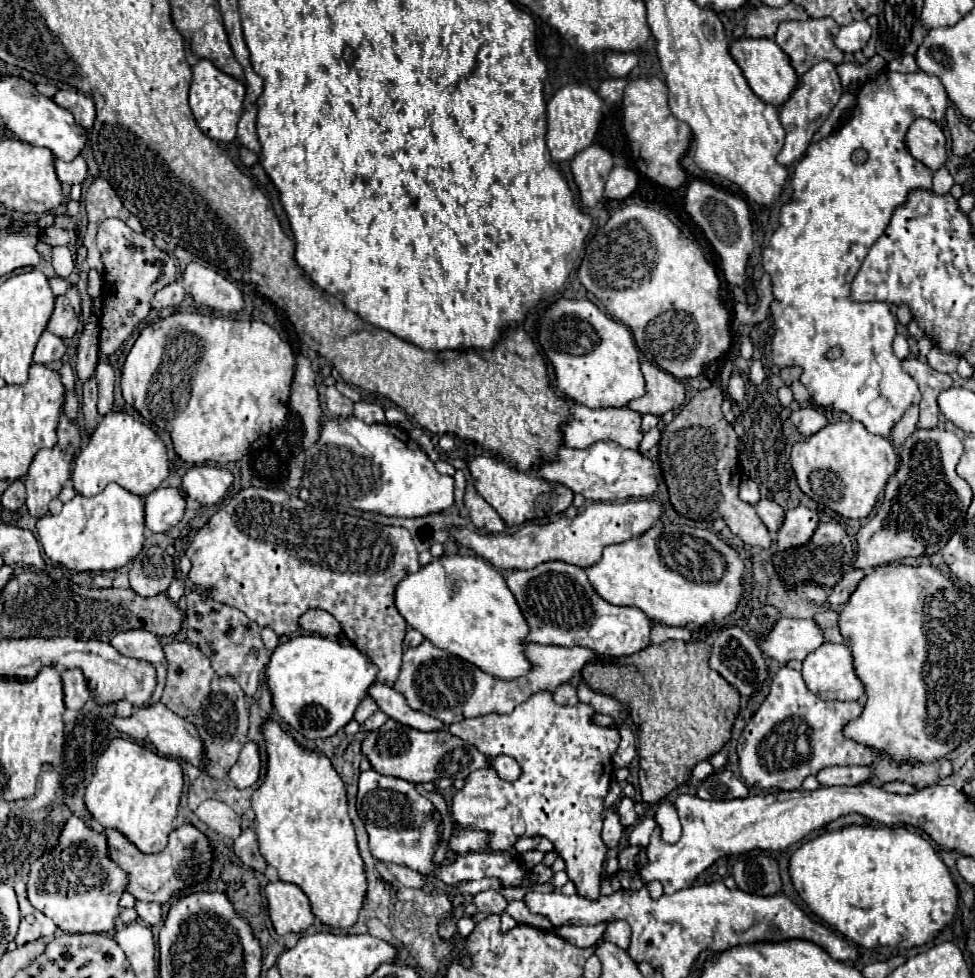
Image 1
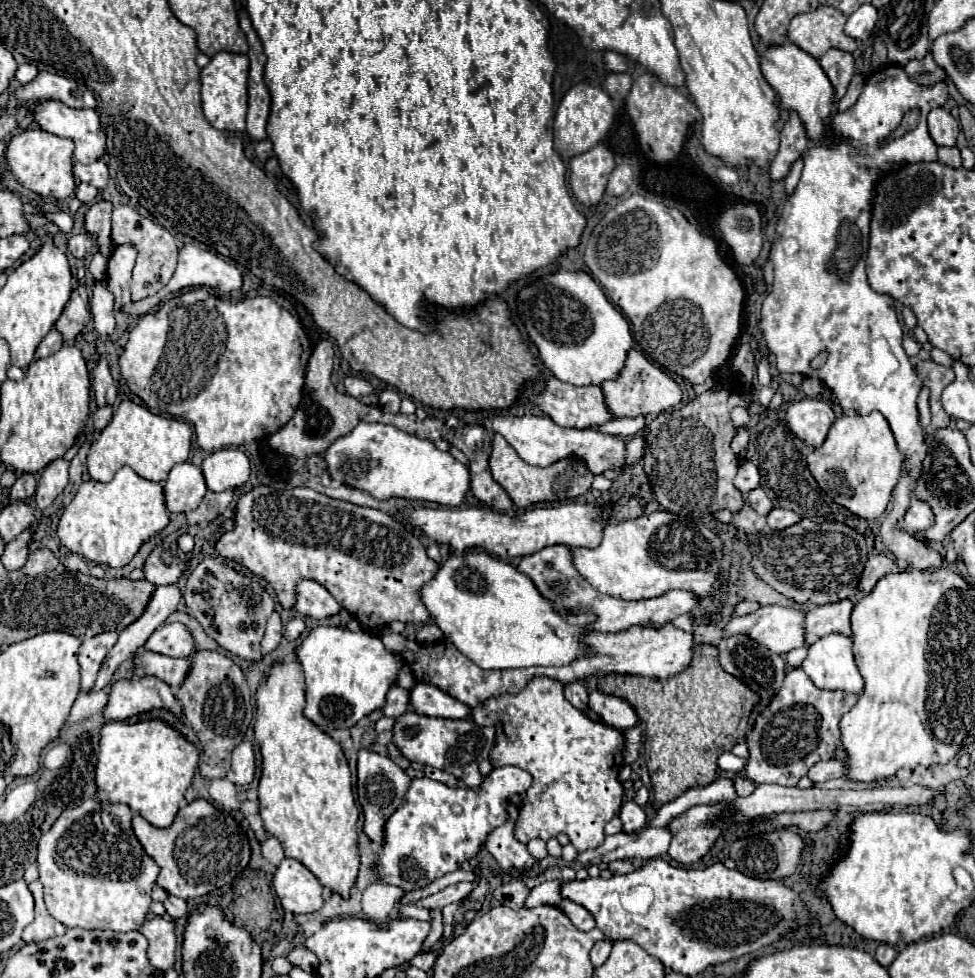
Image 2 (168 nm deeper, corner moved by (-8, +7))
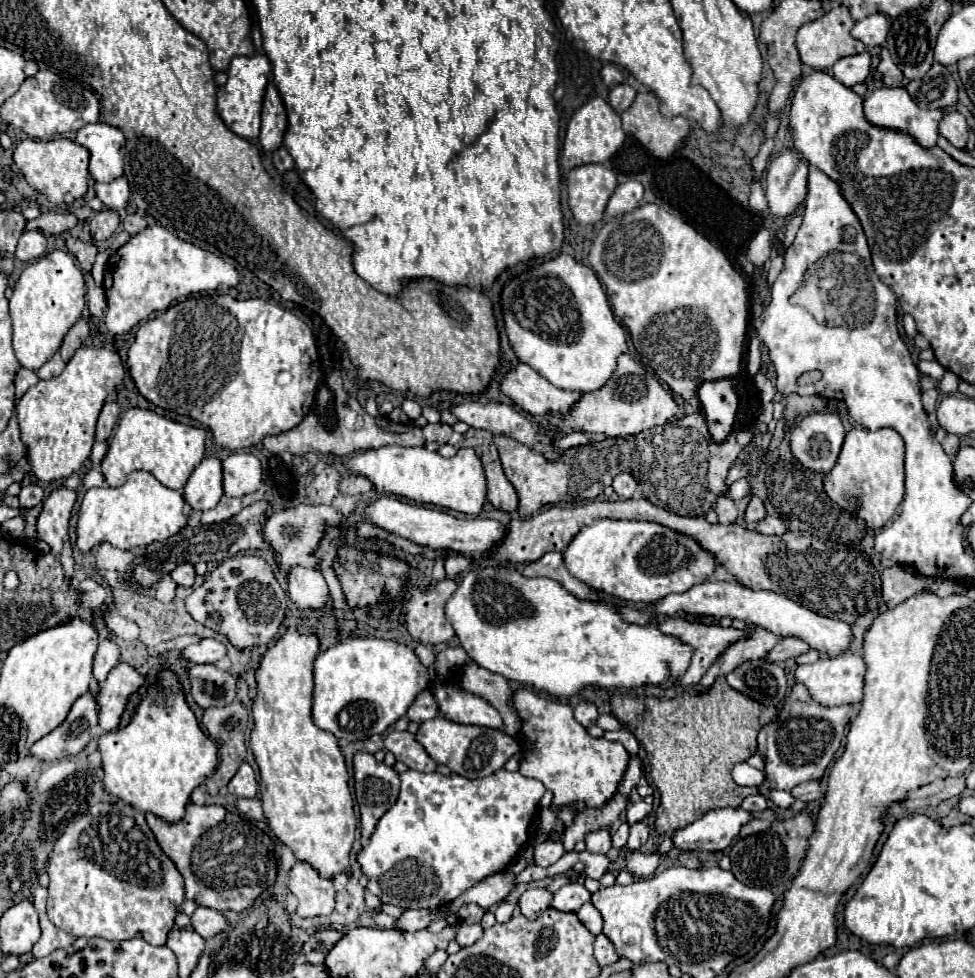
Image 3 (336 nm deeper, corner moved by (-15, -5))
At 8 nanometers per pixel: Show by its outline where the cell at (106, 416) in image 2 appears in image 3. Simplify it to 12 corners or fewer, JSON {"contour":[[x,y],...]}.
{"contour":[[96,441],[90,455],[94,467],[100,465],[108,443]]}

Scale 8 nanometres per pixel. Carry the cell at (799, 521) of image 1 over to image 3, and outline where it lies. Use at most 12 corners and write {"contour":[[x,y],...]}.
{"contour":[[768,515],[758,523],[762,535],[784,535],[786,523]]}

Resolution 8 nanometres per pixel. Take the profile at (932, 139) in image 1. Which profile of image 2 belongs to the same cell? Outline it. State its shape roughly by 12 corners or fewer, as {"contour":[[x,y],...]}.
{"contour":[[947,109],[929,113],[929,133],[937,145],[953,147],[959,123]]}

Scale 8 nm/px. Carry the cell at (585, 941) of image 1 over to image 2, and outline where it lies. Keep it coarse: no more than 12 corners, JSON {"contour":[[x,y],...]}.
{"contour":[[563,899],[559,907],[577,925],[587,932],[596,926],[585,907]]}

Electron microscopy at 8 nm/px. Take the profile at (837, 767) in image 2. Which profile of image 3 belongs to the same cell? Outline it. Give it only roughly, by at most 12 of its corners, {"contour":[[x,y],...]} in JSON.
{"contour":[[806,781],[790,793],[802,801],[822,799],[822,781]]}

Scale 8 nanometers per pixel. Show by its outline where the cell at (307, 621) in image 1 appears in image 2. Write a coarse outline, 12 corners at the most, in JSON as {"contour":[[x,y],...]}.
{"contour":[[317,581],[297,583],[295,609],[325,619],[341,605]]}

